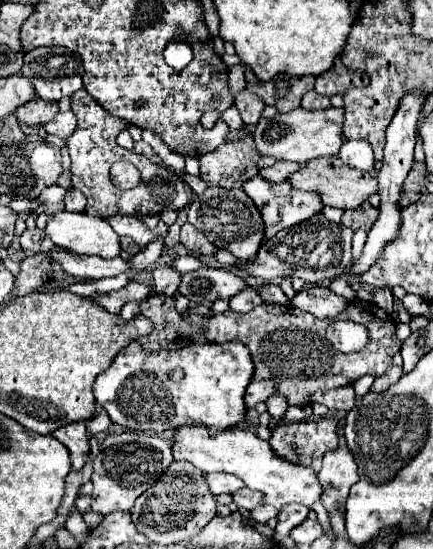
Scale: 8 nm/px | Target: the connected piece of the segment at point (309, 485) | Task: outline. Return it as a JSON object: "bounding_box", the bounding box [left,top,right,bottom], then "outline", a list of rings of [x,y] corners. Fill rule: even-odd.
{"bounding_box":[172,426,320,510],"outline":[[[178,426],[172,438],[174,460],[190,462],[202,472],[228,472],[238,476],[248,488],[264,494],[264,502],[276,506],[278,510],[290,502],[298,502],[304,506],[312,506],[320,494],[320,482],[310,466],[294,466],[282,462],[274,456],[270,444],[256,434],[240,428],[222,430],[218,434],[210,434],[206,426]]]}

